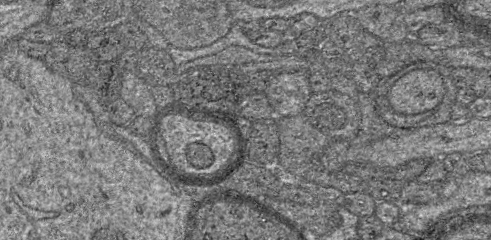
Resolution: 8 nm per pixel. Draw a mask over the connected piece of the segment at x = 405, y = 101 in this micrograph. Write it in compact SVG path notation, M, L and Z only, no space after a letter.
M421 67L395 81L387 93L387 104L399 114L415 115L436 108L444 95L441 75L431 67Z

